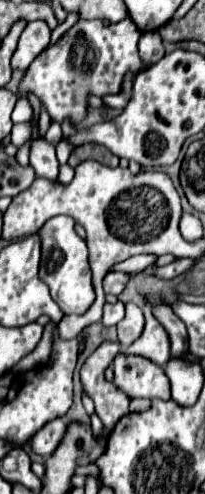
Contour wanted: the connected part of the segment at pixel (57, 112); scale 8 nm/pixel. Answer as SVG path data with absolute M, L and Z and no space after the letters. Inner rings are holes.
M127 17L119 23L105 25L103 21L77 21L55 45L43 51L31 67L25 71L19 83L19 97L29 93L37 95L49 117L57 123L69 119L71 125L81 123L87 117L89 95L105 97L121 91L121 81L127 71L139 73L141 59L137 53L137 41L141 33Z

